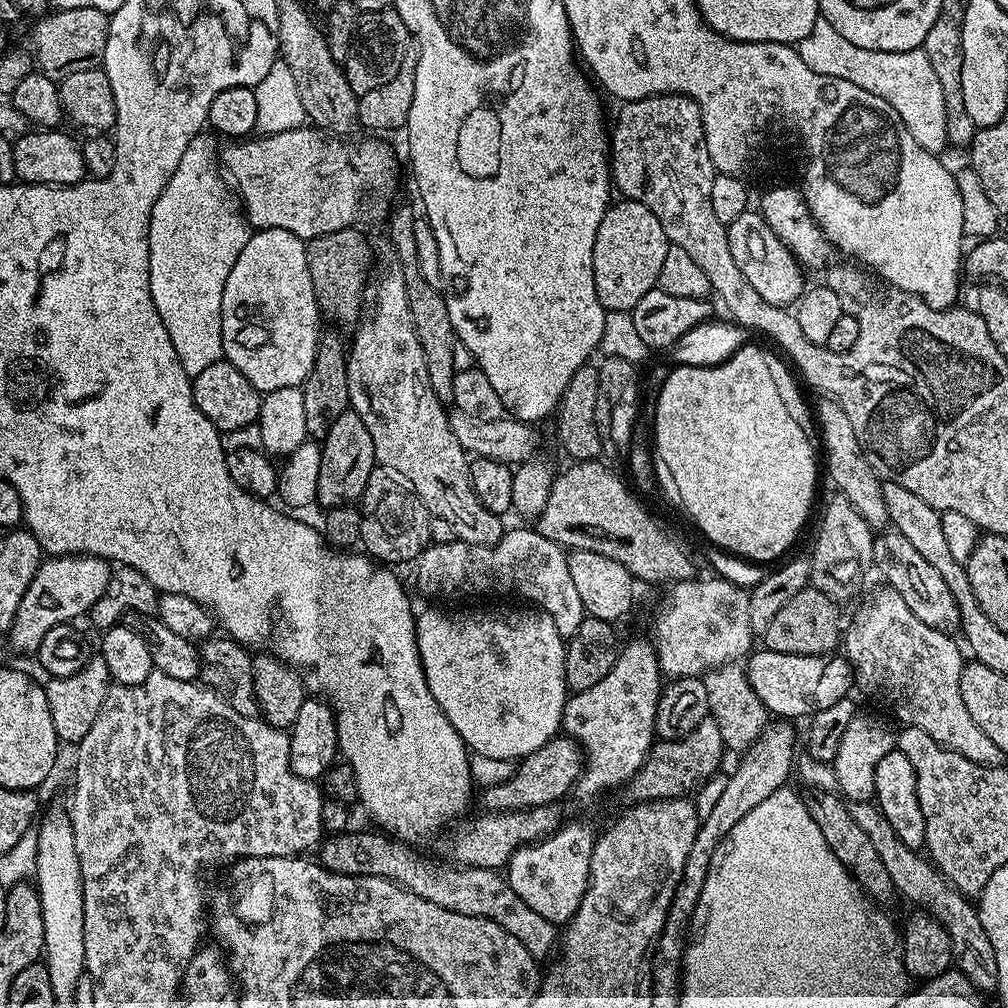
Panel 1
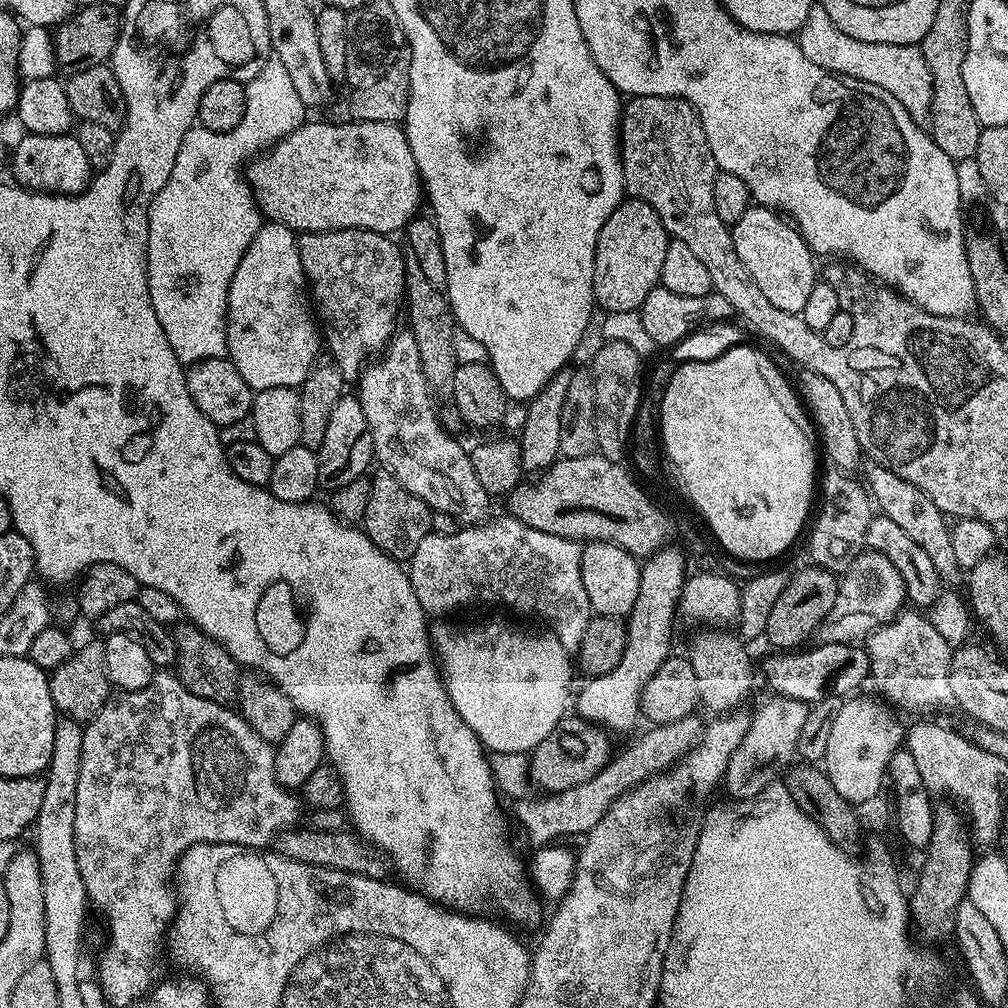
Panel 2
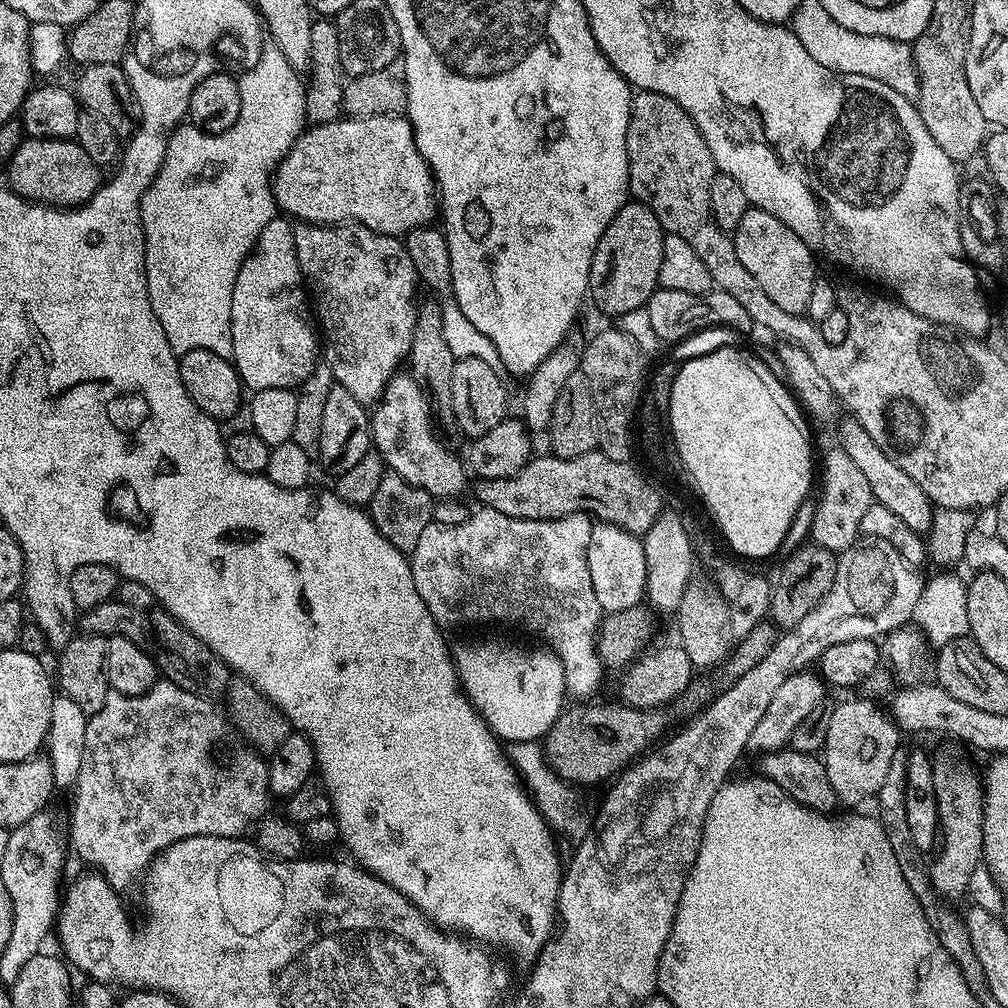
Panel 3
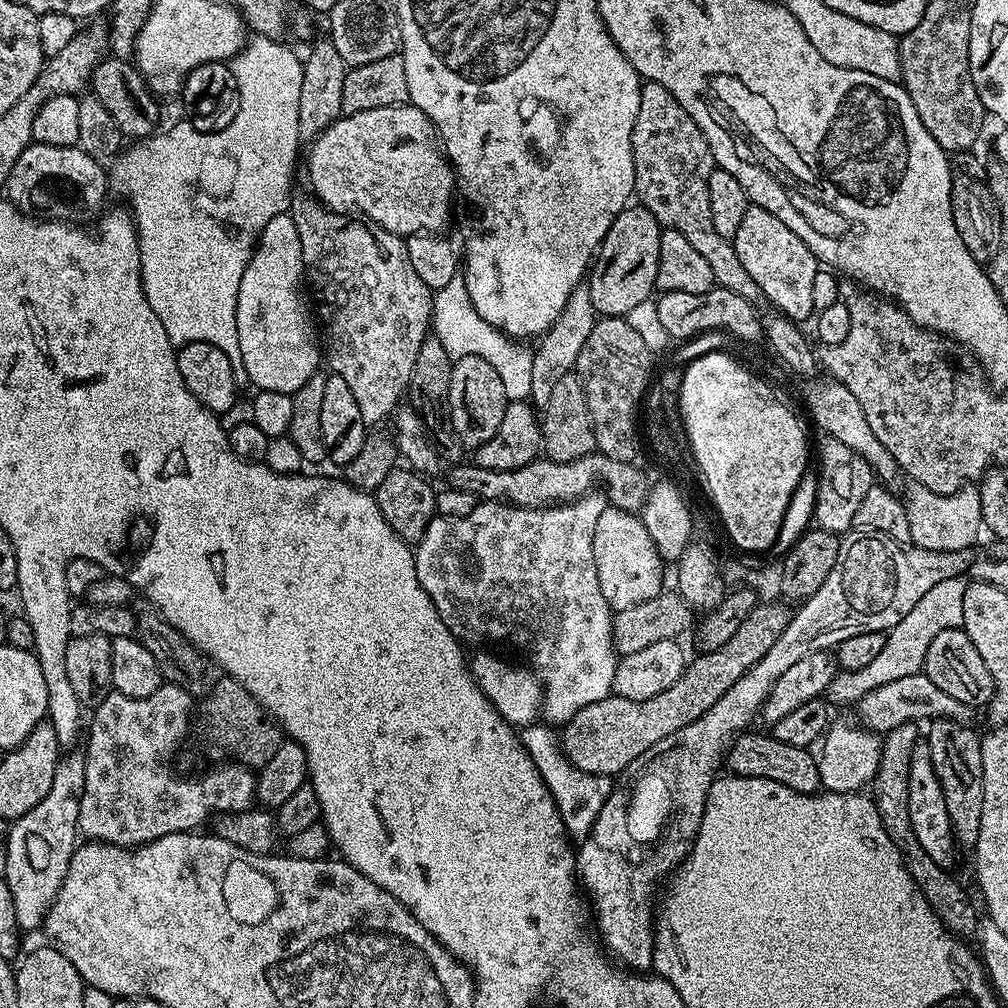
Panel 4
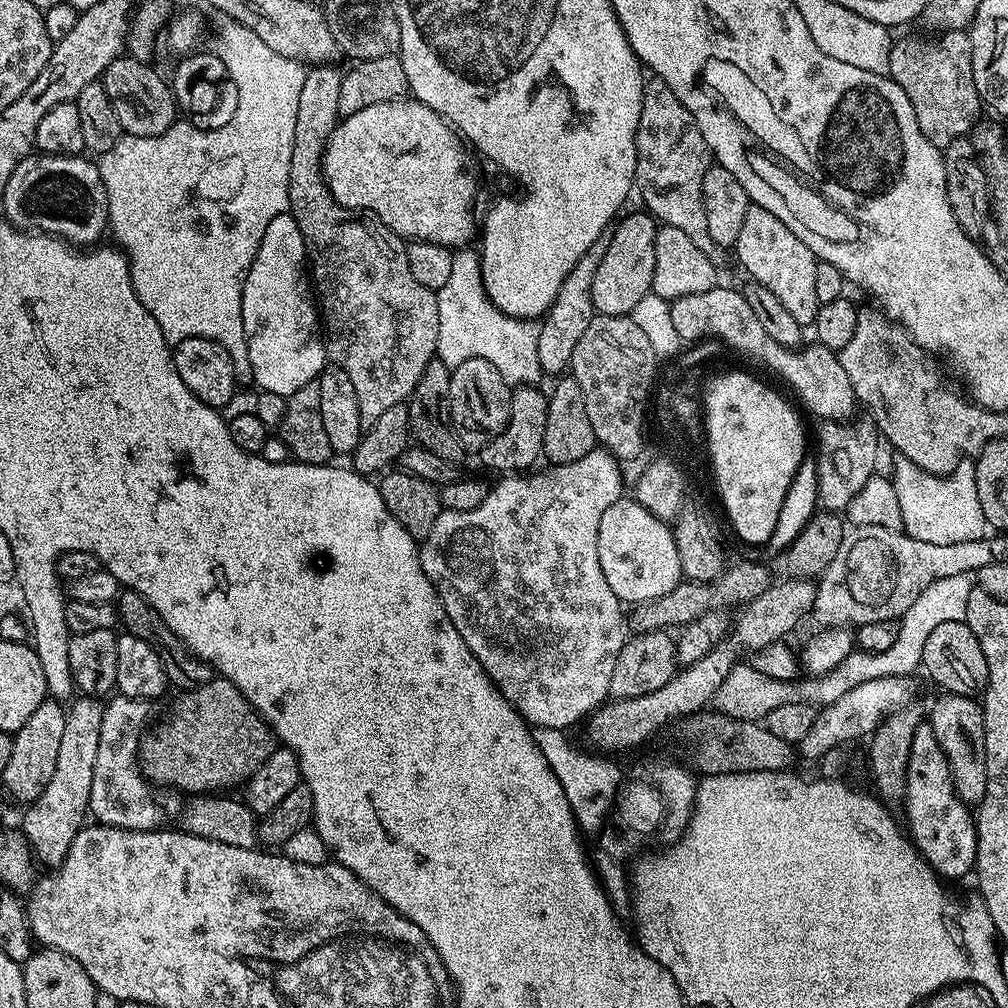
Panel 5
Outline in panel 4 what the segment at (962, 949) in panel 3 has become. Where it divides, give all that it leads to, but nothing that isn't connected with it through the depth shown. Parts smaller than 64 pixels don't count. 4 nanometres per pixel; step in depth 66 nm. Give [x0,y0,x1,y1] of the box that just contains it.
[870,722,978,938]

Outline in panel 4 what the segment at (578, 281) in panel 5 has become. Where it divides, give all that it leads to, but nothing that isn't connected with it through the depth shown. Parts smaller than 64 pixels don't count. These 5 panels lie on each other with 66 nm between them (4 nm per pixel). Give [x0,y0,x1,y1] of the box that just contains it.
[530,282,598,406]

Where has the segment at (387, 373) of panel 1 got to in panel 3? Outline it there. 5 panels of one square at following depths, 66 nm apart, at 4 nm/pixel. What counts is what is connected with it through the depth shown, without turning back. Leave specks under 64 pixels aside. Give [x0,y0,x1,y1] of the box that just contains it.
[370,370,469,498]

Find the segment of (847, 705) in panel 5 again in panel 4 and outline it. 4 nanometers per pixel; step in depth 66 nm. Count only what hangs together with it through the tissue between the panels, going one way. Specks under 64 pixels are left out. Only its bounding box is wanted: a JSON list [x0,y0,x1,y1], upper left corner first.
[858,672,972,734]

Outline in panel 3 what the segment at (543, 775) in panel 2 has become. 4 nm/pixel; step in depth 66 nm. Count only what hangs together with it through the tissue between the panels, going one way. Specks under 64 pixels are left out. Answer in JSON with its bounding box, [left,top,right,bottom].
[542,702,668,786]

